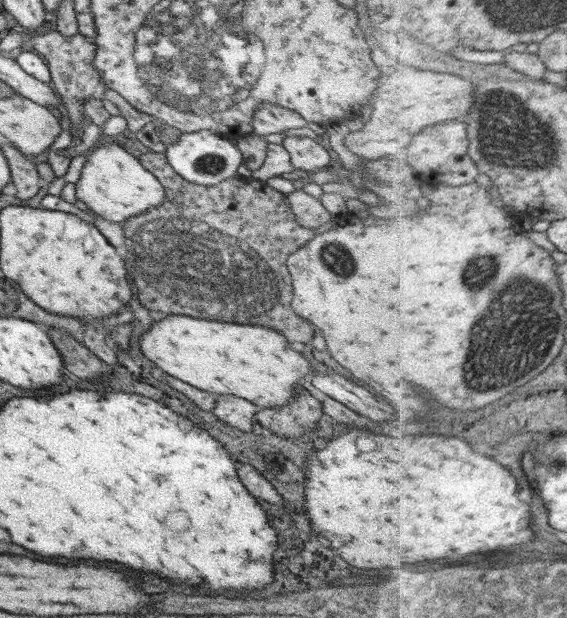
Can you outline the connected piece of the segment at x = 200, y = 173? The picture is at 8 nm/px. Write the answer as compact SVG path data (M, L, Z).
M209 130L180 133L177 142L166 143L165 160L170 168L189 183L213 186L236 174L242 164L241 153L228 139Z

